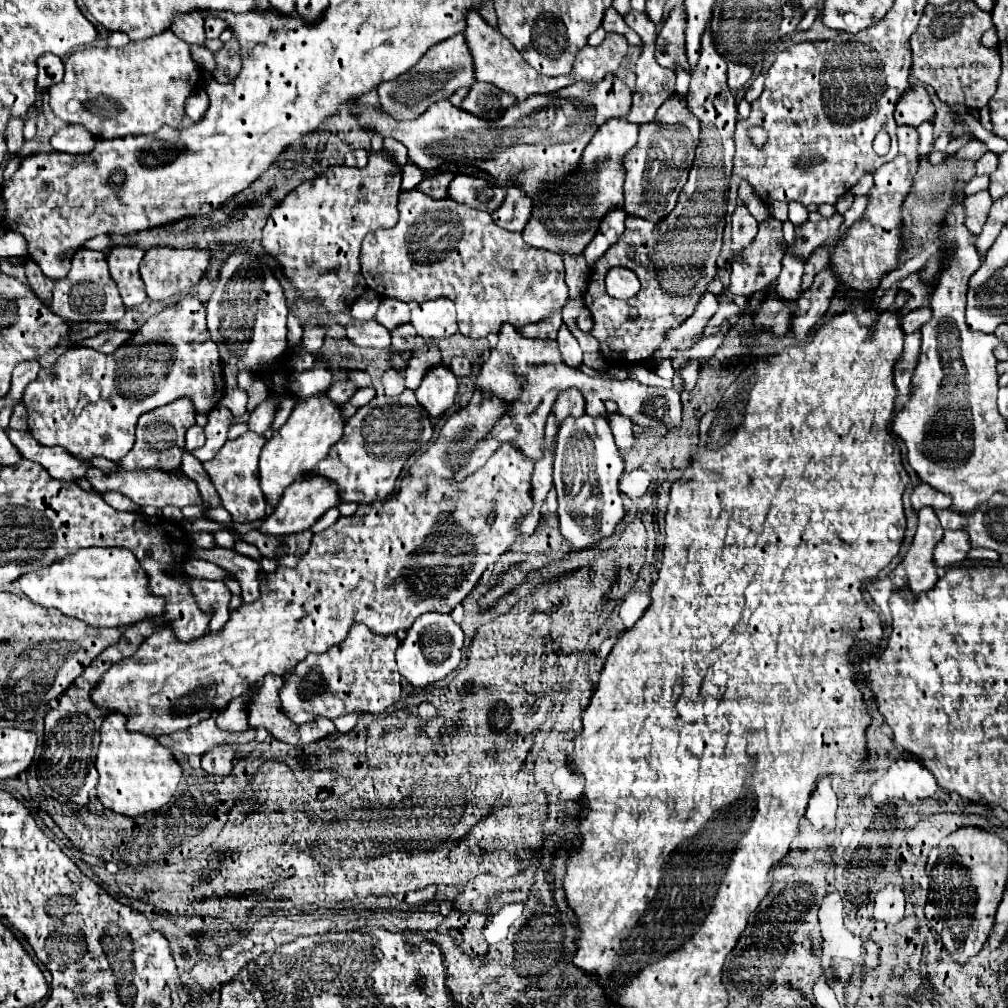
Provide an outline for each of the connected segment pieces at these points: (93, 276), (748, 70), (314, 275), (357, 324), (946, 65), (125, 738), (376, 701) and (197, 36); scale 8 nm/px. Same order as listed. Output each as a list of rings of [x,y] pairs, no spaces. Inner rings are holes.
[[[80,249],[72,257],[72,267],[74,269],[64,279],[48,279],[46,275],[42,275],[40,267],[32,263],[32,257],[28,257],[28,263],[24,263],[28,285],[62,319],[66,321],[108,321],[108,323],[118,321],[118,317],[124,315],[126,307],[118,295],[116,283],[112,281],[108,273],[106,255],[102,251]]]
[[[728,63],[728,87],[742,89],[752,75],[752,67],[744,63]]]
[[[378,151],[370,155],[370,161],[364,169],[354,169],[346,165],[328,167],[322,175],[292,189],[284,197],[284,201],[280,201],[280,205],[271,212],[262,230],[262,247],[268,255],[274,257],[274,261],[280,267],[296,271],[296,293],[302,301],[318,301],[324,307],[324,311],[336,313],[348,309],[356,301],[356,297],[360,297],[366,291],[366,283],[360,273],[358,261],[360,245],[368,231],[374,231],[378,227],[392,227],[398,221],[396,203],[400,195],[400,181],[402,167],[394,161],[394,157],[386,155],[384,151]]]
[[[350,319],[350,323],[346,325],[346,337],[362,347],[378,347],[378,349],[390,347],[388,329],[380,327],[376,319],[370,319],[370,321]]]
[[[960,1],[944,7],[926,5],[916,33],[912,35],[912,73],[926,85],[936,89],[942,103],[986,107],[996,91],[1000,77],[1000,55],[996,49],[986,49],[980,43],[984,31],[992,29],[992,17],[984,11],[968,15],[968,27],[964,27],[964,15],[960,15]]]
[[[110,713],[104,719],[100,735],[102,741],[96,753],[96,769],[100,773],[98,799],[102,801],[102,805],[116,813],[132,817],[164,807],[172,799],[182,779],[182,767],[174,759],[170,749],[162,747],[148,735],[128,731],[126,719],[120,713]]]
[[[354,623],[348,637],[338,643],[336,647],[330,647],[326,653],[312,653],[308,655],[304,661],[300,661],[296,665],[296,669],[288,675],[284,675],[284,687],[280,691],[280,699],[282,699],[282,711],[286,715],[290,715],[290,719],[294,723],[306,723],[312,721],[316,717],[328,717],[334,719],[338,715],[356,711],[356,713],[384,713],[390,705],[398,703],[400,699],[400,691],[402,691],[402,677],[396,669],[396,647],[398,647],[400,639],[398,635],[376,635],[372,633],[366,625],[362,623]],[[308,667],[320,667],[320,671],[324,671],[324,679],[328,679],[328,695],[320,695],[320,699],[300,699],[300,691],[296,691],[296,687],[300,687],[300,679],[304,679],[304,675],[308,675]]]
[[[180,13],[176,19],[172,19],[172,33],[186,43],[202,43],[206,39],[204,35],[204,19],[198,13]]]

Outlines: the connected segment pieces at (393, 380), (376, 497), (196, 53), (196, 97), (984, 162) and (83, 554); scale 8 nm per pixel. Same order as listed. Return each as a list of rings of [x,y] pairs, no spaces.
[[[388,369],[384,371],[382,375],[382,383],[384,383],[384,389],[386,389],[386,395],[400,395],[406,387],[404,387],[404,377],[402,373],[394,371],[394,369]]]
[[[358,409],[356,415],[346,423],[342,439],[336,445],[332,445],[328,457],[308,473],[336,481],[344,501],[354,503],[382,501],[394,491],[396,479],[406,463],[404,455],[400,455],[400,459],[384,459],[384,455],[372,455],[372,447],[368,447],[368,439],[364,439],[364,427],[368,427],[368,415],[364,415],[364,411]]]
[[[190,45],[190,51],[192,51],[194,61],[196,61],[203,70],[212,75],[212,71],[214,71],[216,67],[215,59],[212,57],[212,53],[210,53],[206,47],[192,47],[192,45]]]
[[[204,89],[194,91],[194,93],[186,99],[186,115],[188,115],[192,121],[200,121],[206,109],[208,109],[208,95],[206,95]]]
[[[988,151],[988,153],[976,163],[976,167],[978,167],[978,175],[992,175],[992,171],[996,171],[996,163],[998,163],[996,153]]]
[[[90,547],[66,555],[48,569],[38,569],[18,579],[26,597],[42,607],[56,607],[64,615],[78,617],[92,627],[128,627],[144,619],[160,617],[166,599],[148,591],[148,575],[140,561],[124,547]]]

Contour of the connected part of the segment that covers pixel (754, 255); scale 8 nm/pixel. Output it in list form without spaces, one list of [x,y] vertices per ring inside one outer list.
[[[774,217],[760,223],[756,243],[752,243],[748,251],[744,251],[744,259],[732,261],[732,279],[730,279],[728,293],[730,295],[752,295],[754,291],[762,291],[764,287],[768,287],[768,283],[774,283],[782,267],[780,261],[782,261],[784,249],[786,249],[786,241],[782,237],[782,223]]]

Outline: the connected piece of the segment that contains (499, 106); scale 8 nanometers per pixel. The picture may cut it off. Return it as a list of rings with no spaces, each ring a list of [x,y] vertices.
[[[474,83],[462,101],[462,107],[474,115],[498,117],[506,107],[514,103],[516,99],[512,95],[500,91],[498,87],[492,87],[492,83]]]

